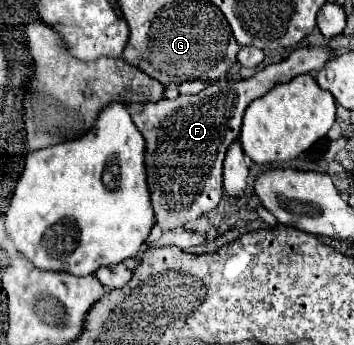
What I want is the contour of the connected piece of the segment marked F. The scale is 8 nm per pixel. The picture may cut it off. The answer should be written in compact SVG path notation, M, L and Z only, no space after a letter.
M326 46L296 48L286 60L258 70L252 78L238 82L218 80L196 96L178 96L176 100L144 104L138 114L132 114L132 120L146 142L144 166L156 224L162 230L176 230L184 226L184 222L214 210L222 198L224 156L238 140L248 104L264 96L276 84L288 82L300 74L318 72L328 60L330 50Z

